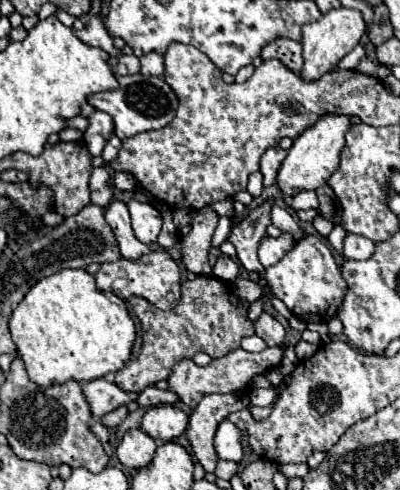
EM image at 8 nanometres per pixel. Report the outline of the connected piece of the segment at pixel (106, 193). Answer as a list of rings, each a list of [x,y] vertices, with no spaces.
[[[96,167],[92,171],[90,179],[90,191],[92,191],[92,203],[98,207],[106,207],[112,199],[112,177],[106,167]]]

